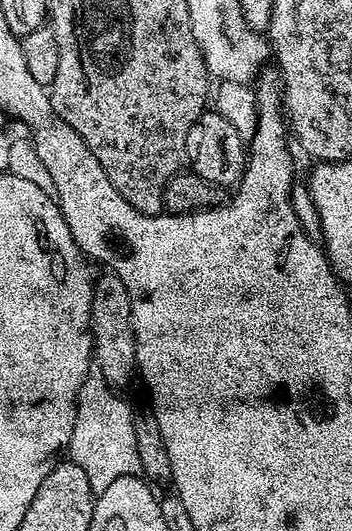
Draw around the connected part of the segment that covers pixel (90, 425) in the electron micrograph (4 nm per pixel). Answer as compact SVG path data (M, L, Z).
M88 375L79 389L79 400L75 406L75 422L69 446L69 457L77 463L77 467L81 467L81 471L85 471L85 475L89 475L89 483L95 491L109 487L113 479L134 477L141 470L141 459L137 455L137 435L133 427L135 413L111 389L114 388L104 381L102 376Z

